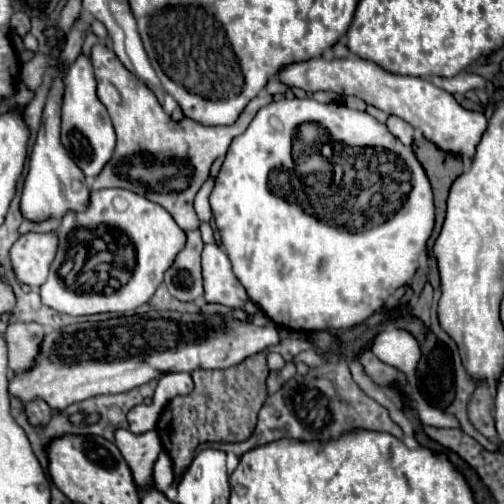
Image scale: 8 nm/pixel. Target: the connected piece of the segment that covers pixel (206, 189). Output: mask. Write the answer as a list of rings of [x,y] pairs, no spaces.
[[[210,176],[204,186],[200,188],[200,192],[196,194],[196,200],[194,200],[194,208],[196,208],[196,214],[200,218],[200,222],[210,222],[212,220],[212,210],[210,210],[210,192],[214,188],[214,176]]]

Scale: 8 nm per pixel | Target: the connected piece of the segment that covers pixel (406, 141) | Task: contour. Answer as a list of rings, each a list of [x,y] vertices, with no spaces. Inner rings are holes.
[[[388,116],[386,126],[388,126],[388,130],[390,130],[404,146],[412,146],[412,140],[414,140],[414,128],[412,128],[408,122],[400,120],[398,116]]]

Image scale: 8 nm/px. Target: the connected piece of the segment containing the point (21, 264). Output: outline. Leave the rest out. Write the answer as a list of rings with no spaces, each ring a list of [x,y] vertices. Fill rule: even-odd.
[[[56,232],[24,234],[10,248],[10,268],[16,280],[30,288],[40,288],[48,276],[48,268],[58,248]]]

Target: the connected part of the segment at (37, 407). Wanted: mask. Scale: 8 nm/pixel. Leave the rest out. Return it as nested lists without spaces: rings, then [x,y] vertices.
[[[32,400],[32,402],[26,402],[24,404],[24,412],[28,416],[28,422],[32,426],[46,426],[52,418],[52,410],[50,406],[44,402],[44,400]]]

